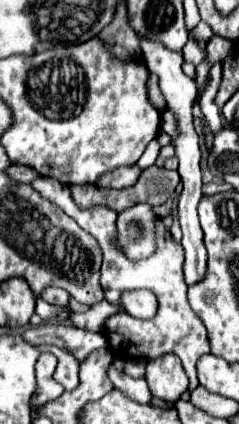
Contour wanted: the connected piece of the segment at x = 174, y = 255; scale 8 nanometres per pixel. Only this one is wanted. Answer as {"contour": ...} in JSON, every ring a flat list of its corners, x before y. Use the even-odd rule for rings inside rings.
{"contour":[[37,177,35,181,31,181,31,187,41,197,45,197,51,203,55,203,57,207,61,207,69,217,73,217,87,233,91,233,97,239,97,243,103,251,100,283,105,299,111,303,119,303,123,292,143,288,151,289,157,297,157,315,149,321,135,319,125,311,111,315,105,321,105,333,107,333,107,341,109,341,111,351,123,359,155,359,155,357,165,355,165,353,175,353,181,359,183,369,187,371,189,387,197,387,199,383,197,383,197,373,195,373,195,361,201,355,209,353,207,331,203,329,203,323,195,317,195,313,191,313,191,307,187,303,187,283,185,283,185,275,183,275,183,263,185,263,183,245,173,239,171,231,163,225,163,219,155,217,155,253,147,259,131,261,113,243,113,239,117,239,117,229,115,229,117,213,113,209,101,205,101,207,91,207,91,209,81,211,73,203,69,187,55,181,55,179]]}

